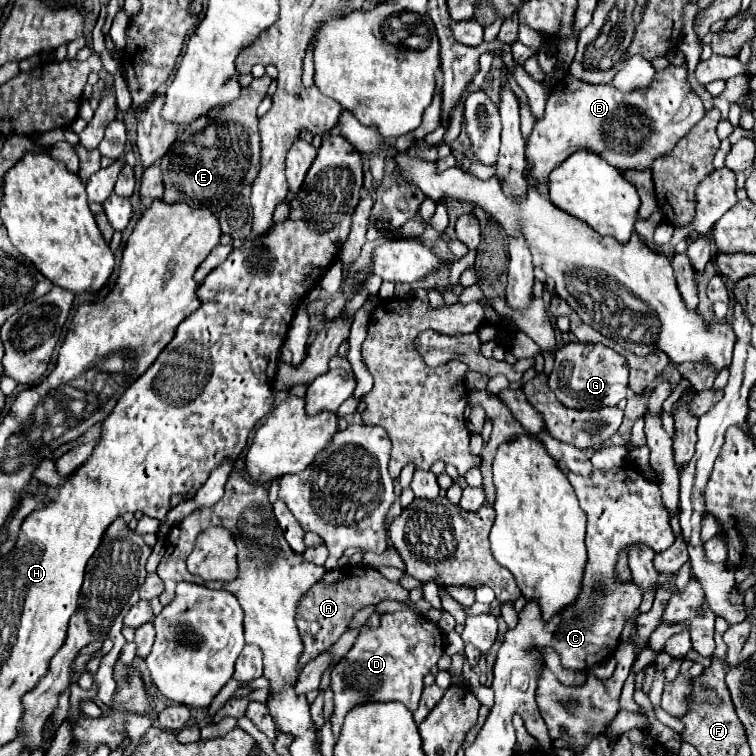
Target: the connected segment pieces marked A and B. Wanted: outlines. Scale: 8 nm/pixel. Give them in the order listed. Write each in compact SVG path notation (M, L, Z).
M358 564L358 566L344 566L336 570L328 570L318 584L304 596L298 608L296 624L300 636L304 640L304 652L300 656L300 668L314 660L318 654L328 650L348 628L354 614L370 604L378 604L382 600L402 600L408 602L408 590L400 584L388 582L376 568Z
M668 66L666 70L656 72L656 80L646 90L622 94L612 84L594 86L582 80L576 80L572 74L564 76L550 92L544 116L534 122L532 134L528 136L524 178L526 180L534 178L538 182L538 190L544 192L544 196L548 196L548 174L578 150L594 152L606 162L620 168L622 172L628 168L638 168L638 170L652 168L652 160L658 160L660 156L666 156L668 152L672 152L676 142L682 136L686 136L690 128L704 118L704 106L696 94L690 94L690 86L686 78L688 78L686 66Z

